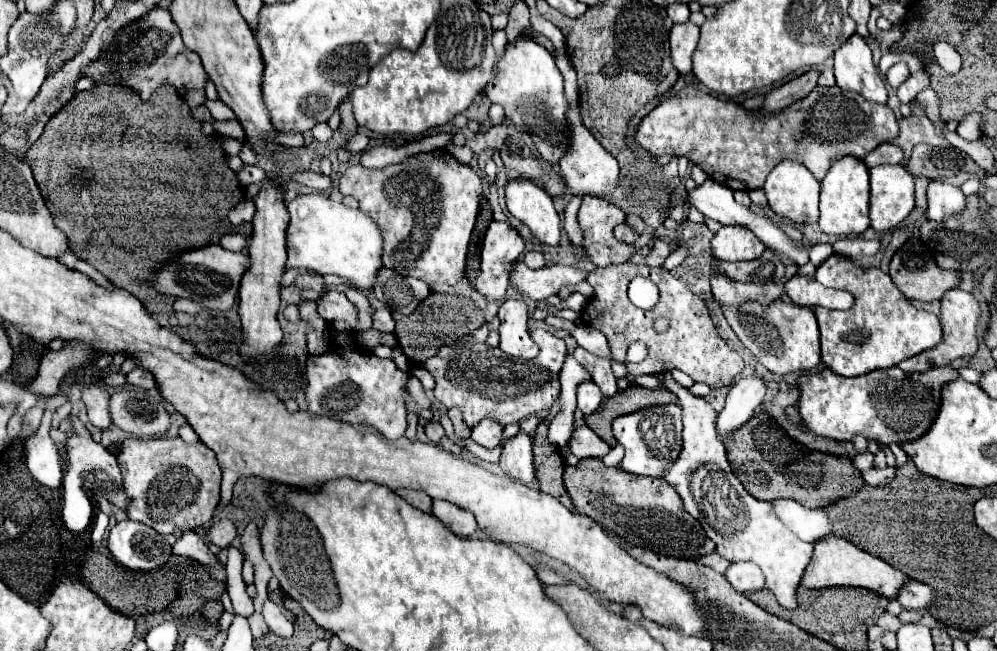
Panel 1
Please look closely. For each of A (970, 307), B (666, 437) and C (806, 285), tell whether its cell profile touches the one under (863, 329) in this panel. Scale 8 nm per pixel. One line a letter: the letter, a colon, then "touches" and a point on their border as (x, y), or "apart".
A: touches (927, 349)
B: apart
C: touches (834, 288)

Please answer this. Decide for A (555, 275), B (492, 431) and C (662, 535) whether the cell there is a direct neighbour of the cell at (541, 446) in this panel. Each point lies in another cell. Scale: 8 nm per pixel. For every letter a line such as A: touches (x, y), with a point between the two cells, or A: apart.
A: apart
B: apart
C: touches (566, 489)

